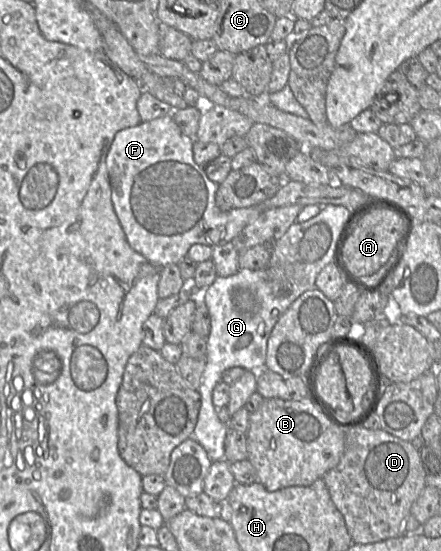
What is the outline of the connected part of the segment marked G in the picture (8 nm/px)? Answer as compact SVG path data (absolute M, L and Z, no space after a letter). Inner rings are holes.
M322 206L321 211L315 217L302 223L295 221L288 228L286 233L277 240L269 264L264 269L239 269L231 276L217 276L215 281L200 293L199 298L206 304L210 313L211 327L207 336L206 366L198 390L201 396L201 407L197 424L190 438L193 438L205 449L212 462L224 459L224 441L228 432L227 425L218 418L216 407L212 402L214 387L221 381L223 372L229 368L241 367L253 373L259 373L266 369L267 343L273 327L280 316L301 294L311 289L317 289L315 280L320 271L331 263L337 237L348 214L349 210L344 206Z

